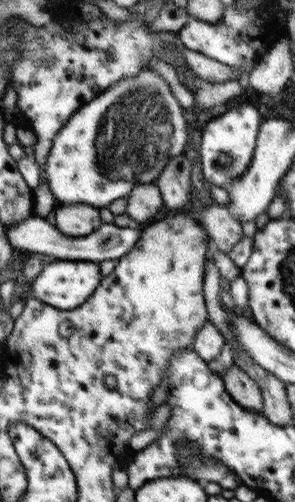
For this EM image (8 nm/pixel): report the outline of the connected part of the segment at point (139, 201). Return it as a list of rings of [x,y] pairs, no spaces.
[[[154,182],[138,183],[128,194],[127,214],[138,222],[152,222],[162,210],[163,198]]]

